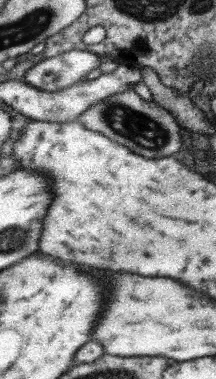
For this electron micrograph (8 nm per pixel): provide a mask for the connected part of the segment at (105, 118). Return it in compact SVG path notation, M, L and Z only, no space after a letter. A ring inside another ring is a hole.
M132 89L95 103L78 120L89 130L107 136L111 141L125 146L143 158L176 156L181 148L180 127L171 114L153 102L141 100Z

